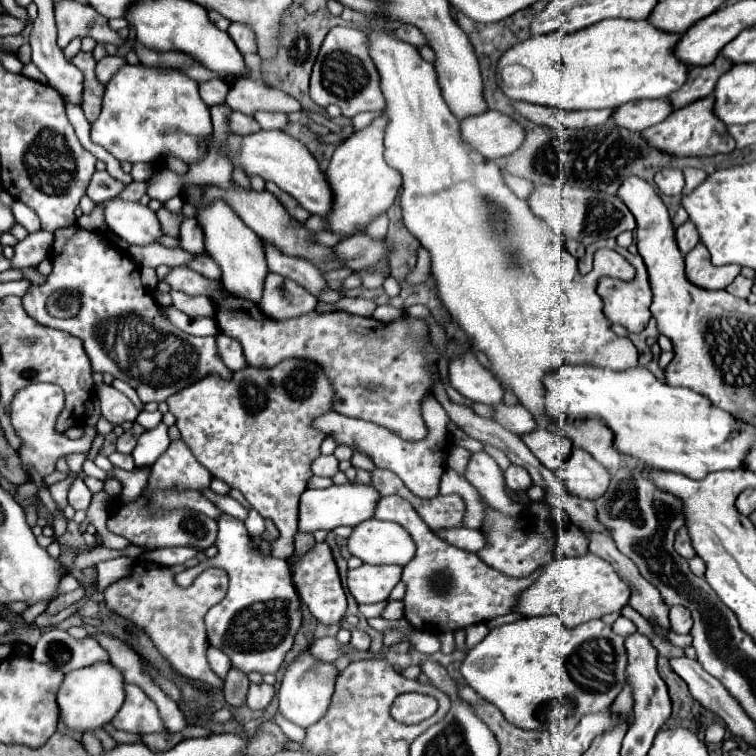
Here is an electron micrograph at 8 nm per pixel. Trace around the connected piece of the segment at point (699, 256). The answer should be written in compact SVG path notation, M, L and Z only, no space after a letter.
M698 243L694 251L686 255L686 279L696 287L708 291L720 291L726 289L738 273L740 273L738 265L714 267L710 263L710 253L706 251L706 247L702 247L702 243Z

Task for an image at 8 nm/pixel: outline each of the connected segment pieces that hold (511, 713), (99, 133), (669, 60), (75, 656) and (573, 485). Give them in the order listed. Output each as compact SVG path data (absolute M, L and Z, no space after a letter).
M554 615L524 617L516 623L494 627L468 651L460 665L460 673L476 693L496 705L516 727L550 731L566 723L578 723L584 715L600 713L614 703L626 683L626 647L624 639L602 621L586 621L568 629Z
M124 63L106 85L102 113L92 123L92 139L120 163L150 163L166 153L174 153L186 163L194 163L202 157L198 139L208 135L210 127L210 109L198 95L198 83L180 69Z
M604 19L572 35L548 33L516 43L502 55L502 63L498 63L498 79L502 79L502 89L514 101L550 105L562 111L614 109L634 99L666 97L686 83L688 65L674 55L680 37L680 33L666 33L646 19Z
M52 627L36 643L32 659L62 673L70 673L74 669L88 667L90 663L108 659L108 653L92 637L74 639L68 631Z
M580 447L572 449L570 457L558 467L556 475L566 483L570 495L590 501L602 495L610 483L608 469Z

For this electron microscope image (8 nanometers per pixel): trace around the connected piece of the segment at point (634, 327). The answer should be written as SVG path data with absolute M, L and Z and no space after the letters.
M608 239L608 241L592 243L590 247L586 247L586 257L582 257L582 259L578 261L578 271L580 271L582 275L586 275L586 273L592 271L592 259L594 259L594 253L596 253L598 249L602 249L602 247L618 251L618 253L624 255L624 257L630 261L630 265L636 269L636 277L634 277L632 283L624 283L624 281L610 279L610 277L602 277L602 279L598 281L598 295L600 295L600 299L604 301L604 315L606 315L612 323L620 323L622 327L626 327L628 333L640 333L640 331L644 331L644 327L648 325L648 321L650 321L650 317L652 317L652 313L650 313L652 291L650 291L650 283L648 283L646 265L644 265L644 261L642 261L640 255L632 255L628 249L618 247L614 239Z

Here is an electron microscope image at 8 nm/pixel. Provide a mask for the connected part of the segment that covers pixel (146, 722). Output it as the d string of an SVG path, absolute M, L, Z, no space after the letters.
M126 683L126 701L118 715L112 719L116 729L128 733L158 733L164 731L164 723L158 715L158 707L148 699L148 695L136 687Z

